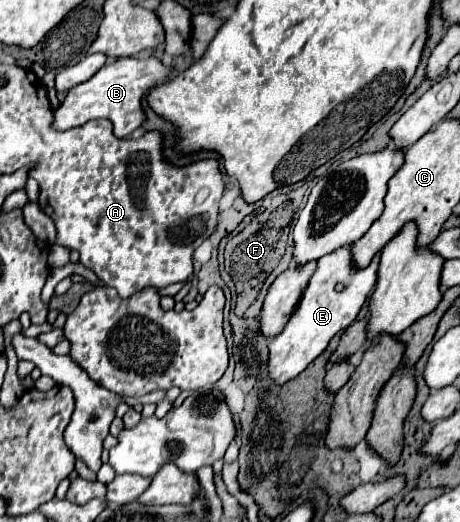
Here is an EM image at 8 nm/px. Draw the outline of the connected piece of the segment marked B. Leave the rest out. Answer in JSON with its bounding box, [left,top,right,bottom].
[52,56,174,138]

